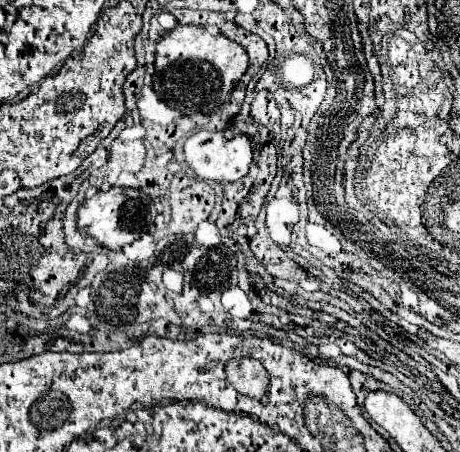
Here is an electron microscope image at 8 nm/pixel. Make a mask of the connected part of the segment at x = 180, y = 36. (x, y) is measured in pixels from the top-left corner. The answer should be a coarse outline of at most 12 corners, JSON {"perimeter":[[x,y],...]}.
{"perimeter":[[203,26],[157,42],[153,90],[181,114],[213,114],[249,66]]}

